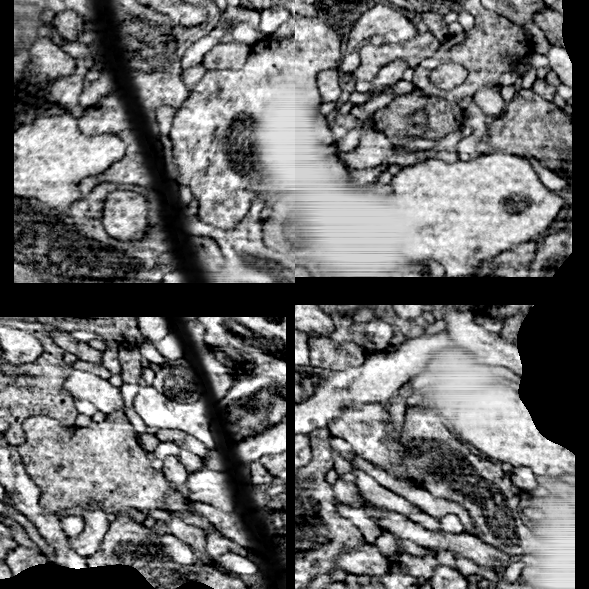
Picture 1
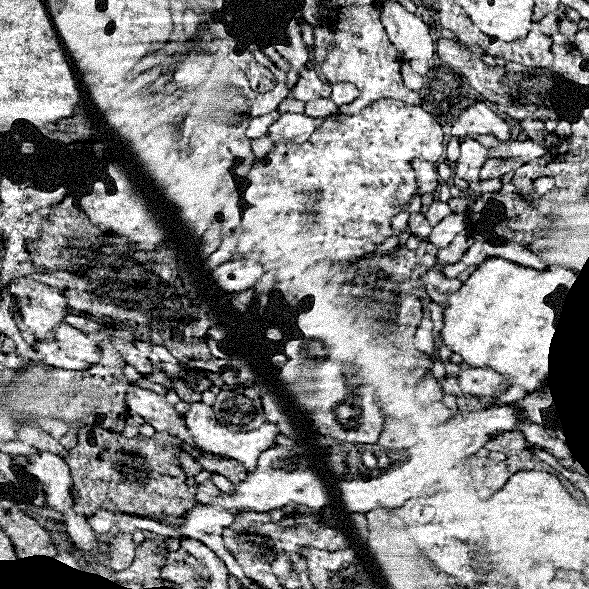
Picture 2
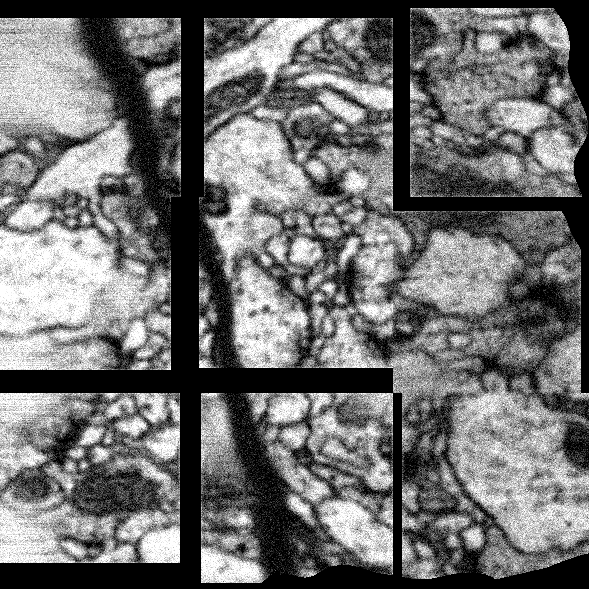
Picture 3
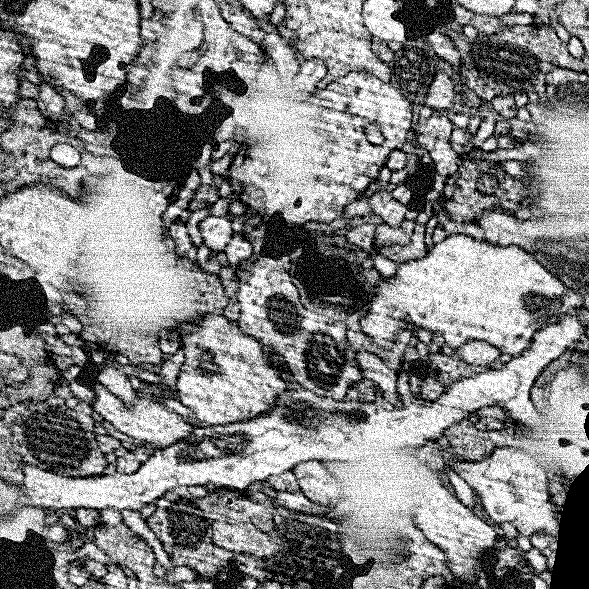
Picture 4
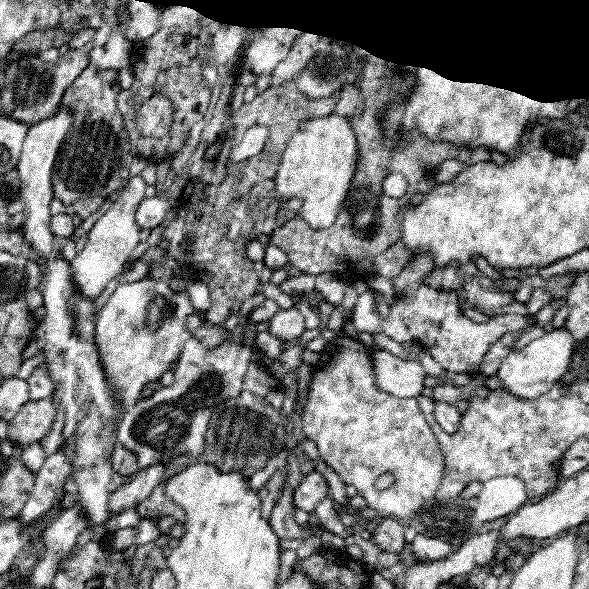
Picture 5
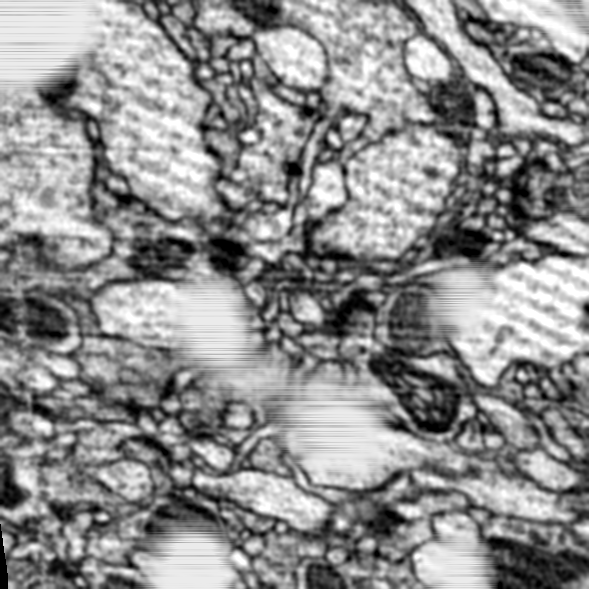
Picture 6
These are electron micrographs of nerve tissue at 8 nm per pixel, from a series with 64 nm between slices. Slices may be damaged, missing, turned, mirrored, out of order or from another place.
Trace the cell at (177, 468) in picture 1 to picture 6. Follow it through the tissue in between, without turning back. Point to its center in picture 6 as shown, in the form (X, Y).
(254, 546)

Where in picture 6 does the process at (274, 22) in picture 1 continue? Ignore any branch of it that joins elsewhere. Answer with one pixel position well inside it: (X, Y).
(349, 129)

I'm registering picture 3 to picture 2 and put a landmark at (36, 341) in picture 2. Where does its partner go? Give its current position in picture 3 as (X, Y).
(539, 115)

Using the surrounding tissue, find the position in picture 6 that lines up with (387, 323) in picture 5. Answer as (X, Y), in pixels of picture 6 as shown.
(279, 206)

